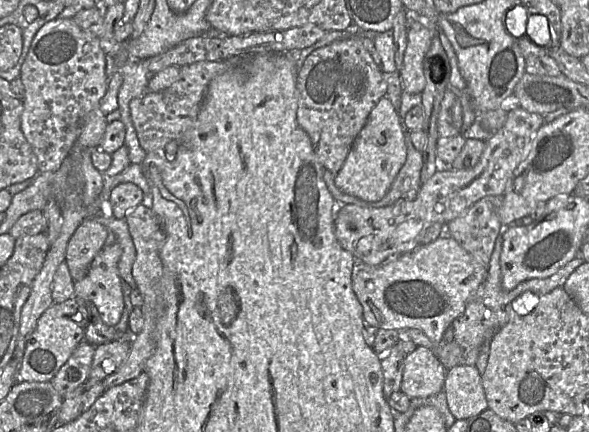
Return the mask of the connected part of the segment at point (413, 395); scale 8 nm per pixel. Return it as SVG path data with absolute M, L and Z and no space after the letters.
M417 346L405 356L401 391L410 399L427 399L443 391L446 370L432 349Z

